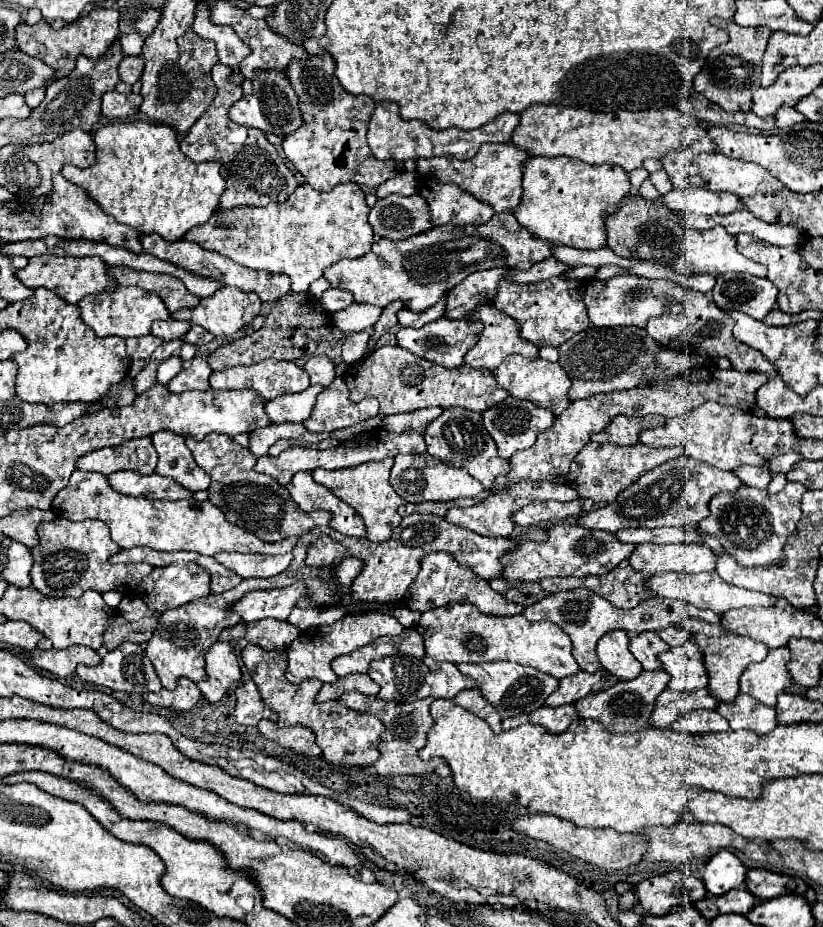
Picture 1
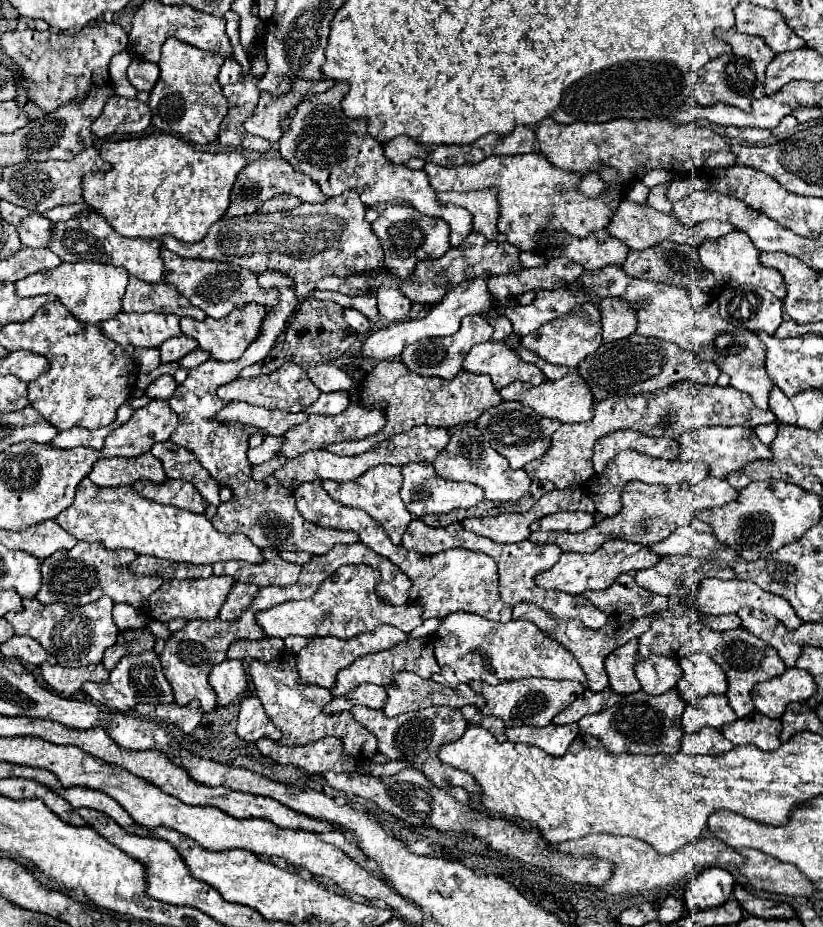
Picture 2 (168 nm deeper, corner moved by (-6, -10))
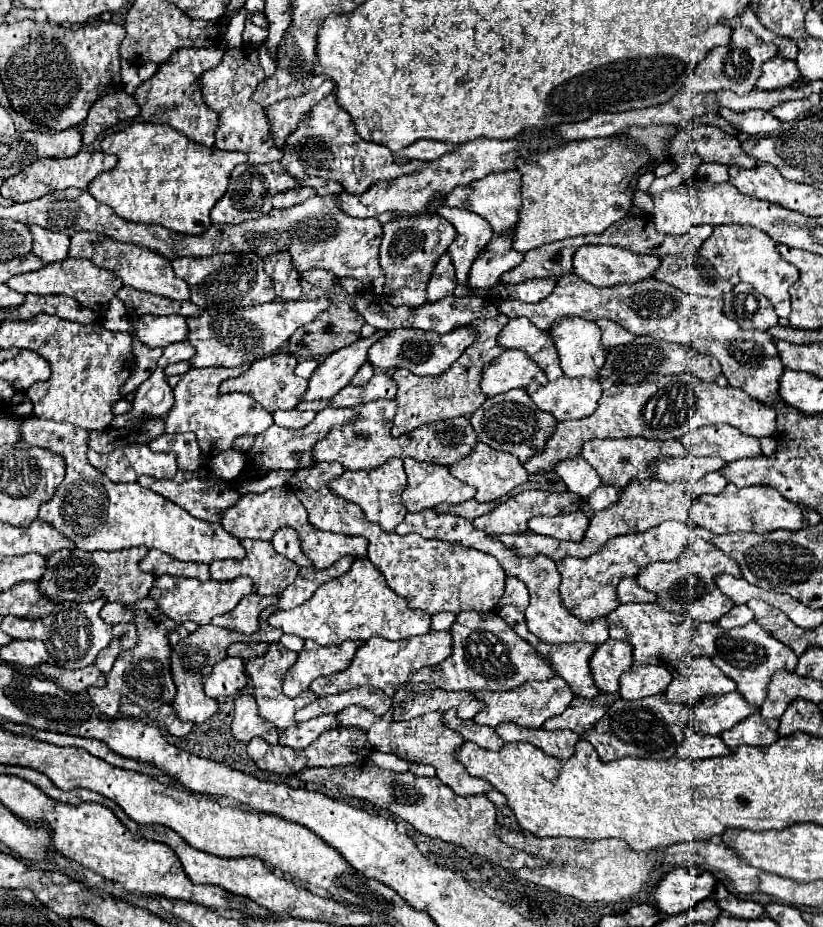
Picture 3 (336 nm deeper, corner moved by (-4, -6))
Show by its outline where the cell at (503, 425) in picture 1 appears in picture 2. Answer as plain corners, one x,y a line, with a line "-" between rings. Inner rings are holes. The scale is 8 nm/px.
503,401
501,405
491,407
489,411
485,411
477,419
477,427
483,431
489,445
497,453
507,457
507,461
511,463
511,469
521,469
525,463
533,461
533,459
539,459
549,449
551,435
561,427
561,423
537,415
531,407
527,407
523,403

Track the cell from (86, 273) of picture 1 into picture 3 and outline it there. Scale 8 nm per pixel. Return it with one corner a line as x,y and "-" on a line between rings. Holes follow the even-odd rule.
65,259
61,263
45,265
39,271
11,277
7,281
7,285
11,289
15,289
17,293
23,293
23,295
27,295
27,293
33,293
33,295
69,295
75,301
79,301
83,307
89,307
99,315
103,315
107,311
109,299
115,297
115,293
123,287
123,283
111,271
99,269
91,261
85,261
85,259

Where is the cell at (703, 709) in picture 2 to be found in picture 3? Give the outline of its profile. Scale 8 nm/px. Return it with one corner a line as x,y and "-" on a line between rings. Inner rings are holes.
737,691
719,697
705,697
697,707
692,708
688,725
701,735
715,737
757,713
757,707
749,705

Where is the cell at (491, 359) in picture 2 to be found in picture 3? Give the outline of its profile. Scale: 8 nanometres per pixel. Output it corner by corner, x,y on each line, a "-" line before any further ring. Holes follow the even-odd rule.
507,349
483,371
479,387
487,397
495,397
511,389
525,389
529,383
547,385
547,377
523,351

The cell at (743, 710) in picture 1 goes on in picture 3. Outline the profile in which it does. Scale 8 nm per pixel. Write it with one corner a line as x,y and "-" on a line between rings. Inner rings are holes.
755,713
753,717
747,717
745,721
741,721
741,725
735,725
733,729
729,729
729,733
723,733
721,739
729,749
737,749
739,745
763,747
779,739
777,727
779,727
777,721
765,721
759,713

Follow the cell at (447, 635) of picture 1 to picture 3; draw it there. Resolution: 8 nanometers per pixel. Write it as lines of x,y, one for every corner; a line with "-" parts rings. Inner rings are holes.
463,611
457,615
455,625
451,627
453,635
453,653
437,667
425,667
413,673
407,683
399,685
399,691
393,697
391,713
395,711
397,703
411,699
411,685
415,683
429,683
443,691
507,691
523,685
525,681
535,679
551,679
555,677
551,665
541,661
541,657
531,649
527,641
517,637
509,625
497,617
495,613
477,613
477,611

